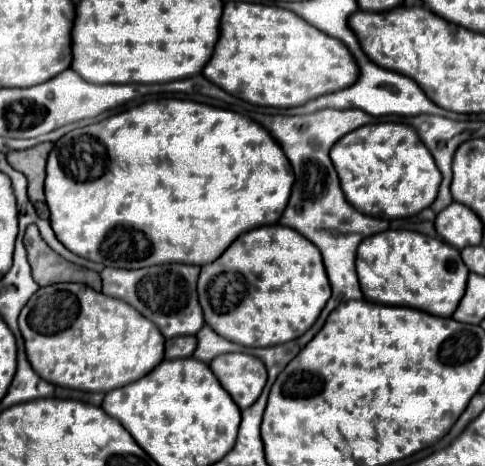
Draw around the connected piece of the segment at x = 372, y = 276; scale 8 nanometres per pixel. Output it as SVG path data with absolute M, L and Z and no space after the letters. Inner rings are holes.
M383 231L377 233L373 237L367 237L357 249L357 275L363 295L369 301L375 303L385 303L385 305L409 305L415 309L425 309L433 315L441 315L441 317L451 317L465 293L465 283L467 283L467 275L469 269L465 267L465 263L461 261L461 253L439 241L439 239L431 239L423 233L417 231Z

